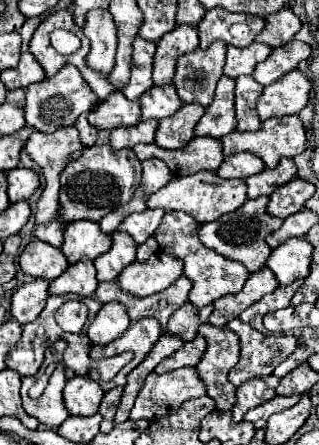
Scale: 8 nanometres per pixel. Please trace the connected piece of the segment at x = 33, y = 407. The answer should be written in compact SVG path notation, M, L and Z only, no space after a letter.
M62 359L56 361L56 365L58 367L54 369L54 373L50 377L48 387L44 389L44 393L38 399L28 397L28 387L32 387L36 377L22 377L22 405L24 405L26 413L36 417L40 423L44 423L48 427L58 427L68 417L68 411L66 411L64 399L62 399L62 389L66 385Z

